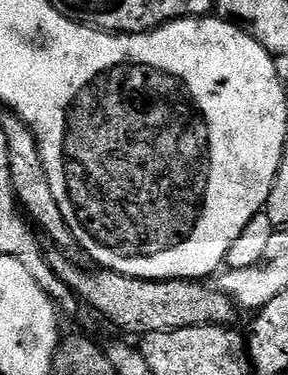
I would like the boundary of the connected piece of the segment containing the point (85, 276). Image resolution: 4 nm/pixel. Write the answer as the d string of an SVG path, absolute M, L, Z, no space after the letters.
M61 249L46 251L48 265L73 289L83 304L99 311L108 322L130 335L141 337L148 333L160 333L185 327L199 327L207 323L217 327L233 324L236 304L217 286L193 279L137 279L115 271L93 269L89 271L70 260L71 256Z

